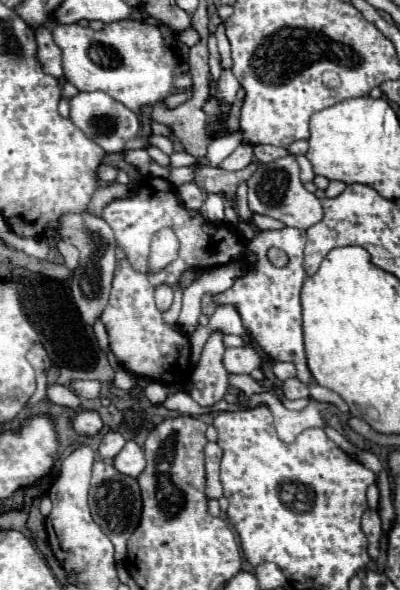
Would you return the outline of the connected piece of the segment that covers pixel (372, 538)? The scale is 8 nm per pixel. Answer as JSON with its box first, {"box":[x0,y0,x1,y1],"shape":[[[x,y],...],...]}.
{"box":[362,510,384,560],"shape":[[[366,510],[364,512],[364,516],[362,516],[362,530],[364,530],[366,538],[368,538],[368,554],[370,554],[370,558],[376,560],[378,554],[380,554],[380,538],[384,536],[378,510]]]}

